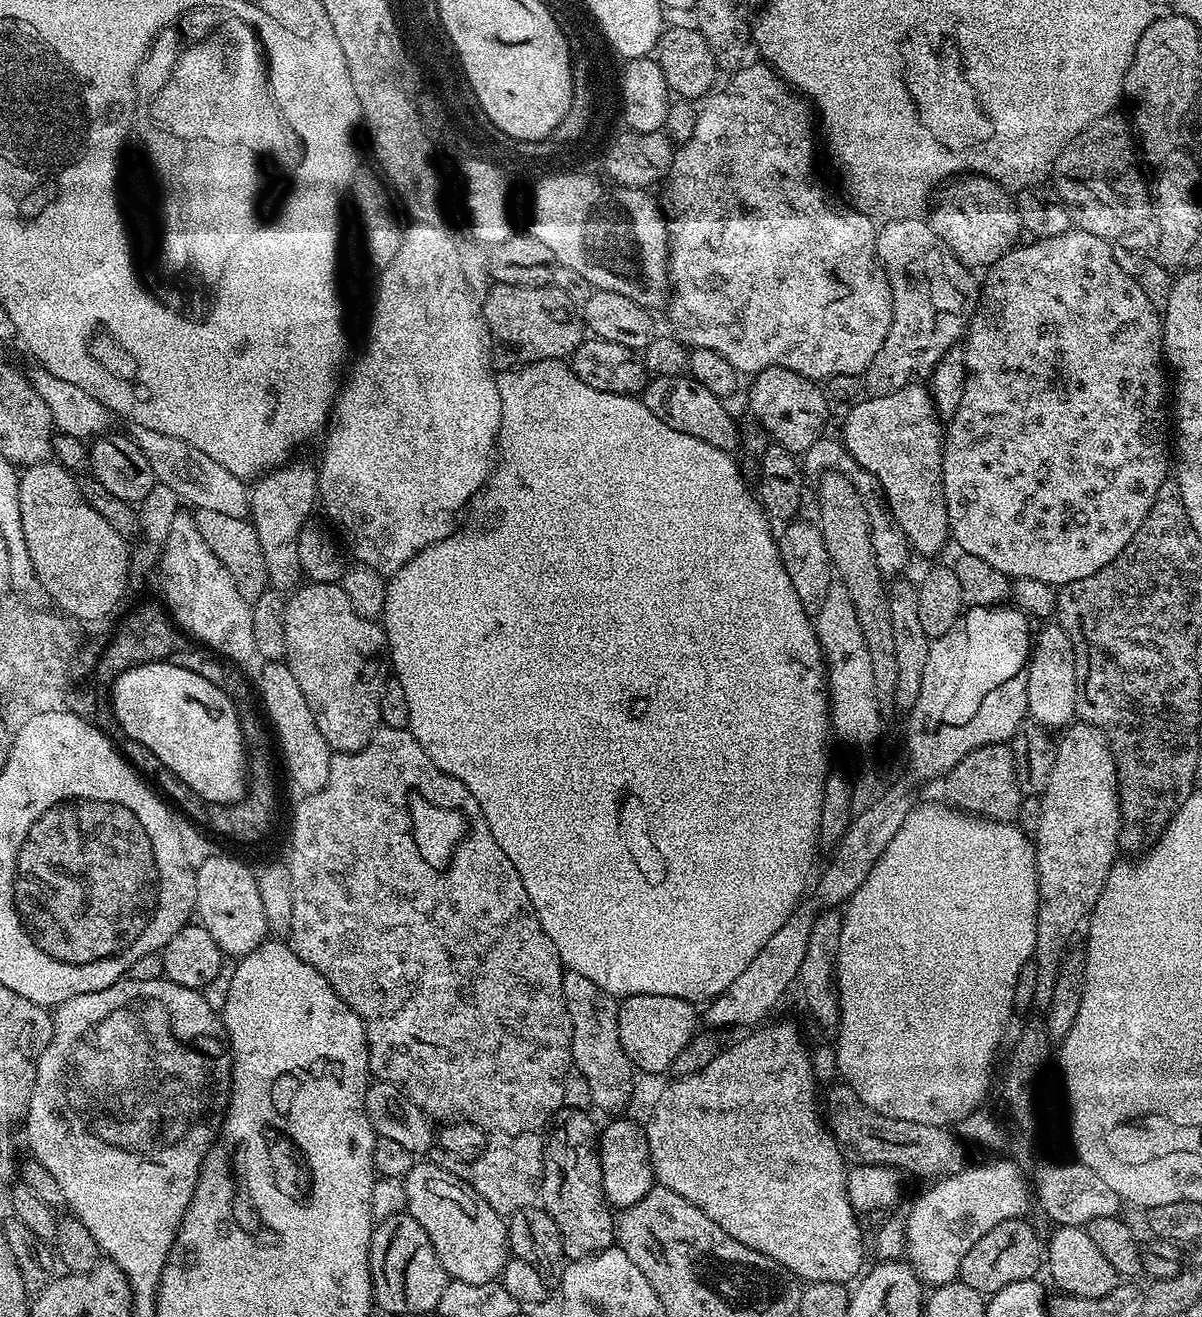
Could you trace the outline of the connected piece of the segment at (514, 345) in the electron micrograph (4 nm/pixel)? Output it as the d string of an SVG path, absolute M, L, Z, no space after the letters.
M494 283L484 304L485 320L495 343L500 344L521 365L540 360L563 361L586 339L584 317L561 288L510 286Z

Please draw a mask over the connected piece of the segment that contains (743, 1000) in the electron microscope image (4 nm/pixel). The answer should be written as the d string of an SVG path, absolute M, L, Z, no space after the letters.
M798 905L790 914L790 918L786 918L782 930L778 930L778 934L774 934L774 938L770 938L770 942L762 946L754 962L750 962L750 966L746 966L746 970L742 970L742 974L738 974L738 978L730 982L728 989L709 1003L712 1005L705 1012L703 1009L703 1023L705 1020L709 1024L705 1025L712 1030L717 1030L716 1028L722 1027L723 1024L733 1024L736 1028L744 1028L743 1030L759 1025L763 1021L760 1019L783 998L784 991L791 984L797 983L802 957L806 954L806 942L810 942L810 930L816 917L812 908L802 908Z

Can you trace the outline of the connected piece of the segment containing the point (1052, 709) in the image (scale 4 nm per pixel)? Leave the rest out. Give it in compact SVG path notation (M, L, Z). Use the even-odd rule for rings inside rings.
M1048 622L1041 628L1044 629L1042 629L1037 636L1035 633L1027 666L1028 716L1031 717L1035 723L1042 725L1043 728L1057 730L1056 728L1061 727L1060 729L1063 729L1065 725L1076 716L1076 663L1074 662L1074 650L1072 649L1070 638L1062 631L1059 624Z

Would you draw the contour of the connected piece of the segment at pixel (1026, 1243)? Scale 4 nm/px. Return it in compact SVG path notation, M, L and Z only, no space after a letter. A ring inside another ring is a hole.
M1021 1218L1019 1220L1003 1220L998 1222L998 1226L994 1226L994 1230L988 1231L986 1234L982 1234L982 1238L978 1238L978 1242L974 1242L974 1246L970 1246L970 1254L966 1254L966 1258L962 1258L962 1266L960 1267L959 1280L961 1280L966 1286L971 1286L973 1290L978 1290L979 1292L985 1294L991 1294L1002 1290L1002 1286L1010 1286L1010 1282L1022 1282L1023 1280L1031 1280L1033 1278L1039 1277L1042 1272L1042 1236L1035 1232L1030 1225L1027 1224L1027 1219Z

